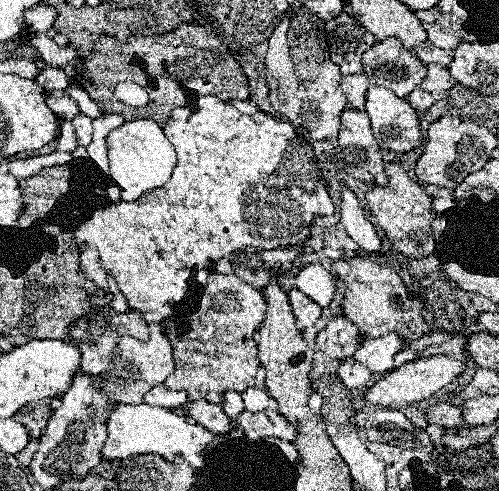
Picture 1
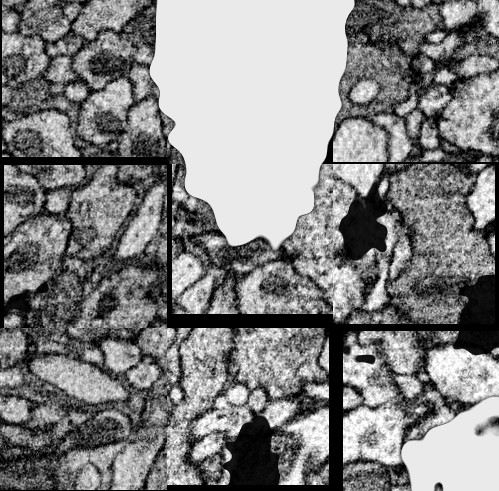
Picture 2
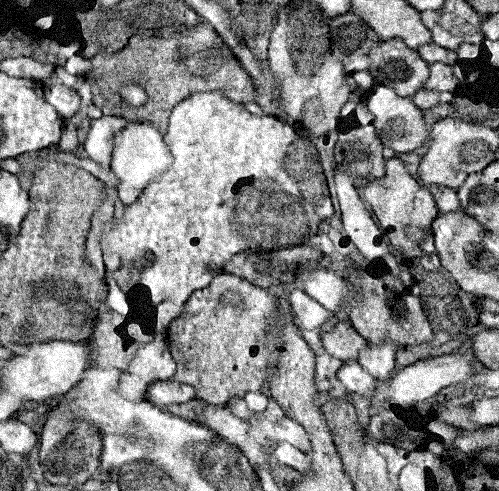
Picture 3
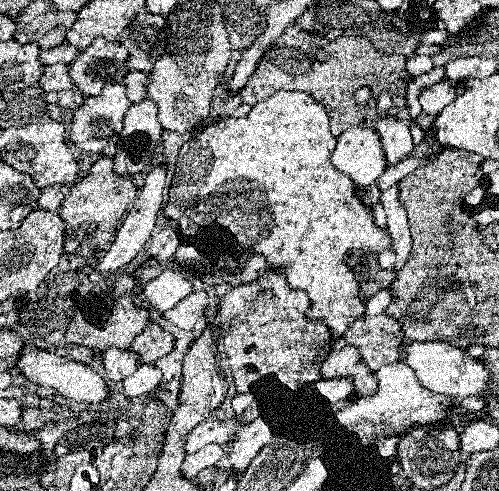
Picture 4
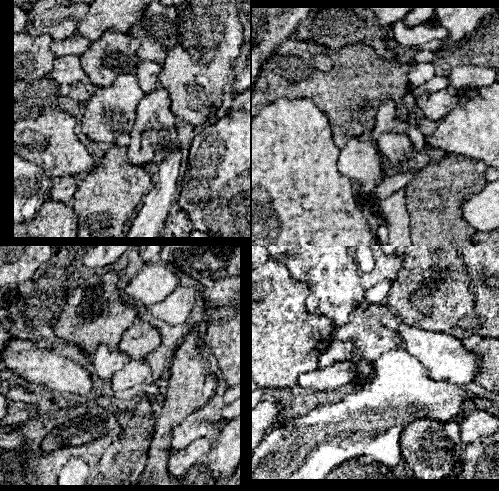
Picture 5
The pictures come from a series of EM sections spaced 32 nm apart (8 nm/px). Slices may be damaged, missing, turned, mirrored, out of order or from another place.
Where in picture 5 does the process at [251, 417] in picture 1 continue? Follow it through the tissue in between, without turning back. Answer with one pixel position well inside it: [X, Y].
[185, 434]

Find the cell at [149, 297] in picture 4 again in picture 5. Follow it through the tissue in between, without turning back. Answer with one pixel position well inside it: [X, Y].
[155, 282]

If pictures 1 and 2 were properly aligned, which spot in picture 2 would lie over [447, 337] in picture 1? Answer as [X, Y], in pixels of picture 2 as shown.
[51, 336]

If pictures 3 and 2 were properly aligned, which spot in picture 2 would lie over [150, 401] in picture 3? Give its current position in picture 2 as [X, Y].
[357, 404]

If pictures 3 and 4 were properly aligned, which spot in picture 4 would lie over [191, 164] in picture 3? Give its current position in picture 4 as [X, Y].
[307, 164]

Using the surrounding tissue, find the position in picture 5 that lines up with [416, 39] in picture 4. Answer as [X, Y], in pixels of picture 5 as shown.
[418, 47]

